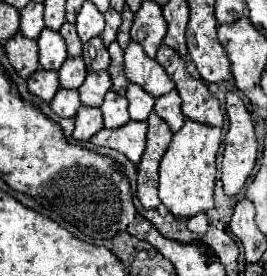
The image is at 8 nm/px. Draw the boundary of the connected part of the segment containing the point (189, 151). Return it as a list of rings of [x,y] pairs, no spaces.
[[[187,119],[183,127],[173,135],[159,165],[159,199],[175,217],[189,219],[213,207],[213,185],[217,175],[215,157],[219,143],[221,127],[203,125],[191,119]]]

